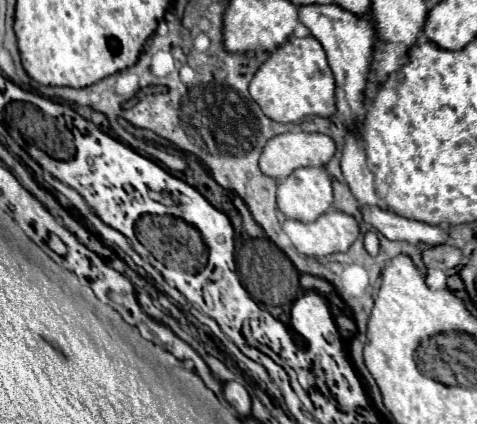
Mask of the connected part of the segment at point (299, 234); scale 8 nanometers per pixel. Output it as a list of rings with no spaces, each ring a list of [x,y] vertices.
[[[328,210],[314,222],[286,220],[282,230],[290,236],[296,250],[306,256],[344,252],[360,236],[360,226],[354,216],[340,210]]]

